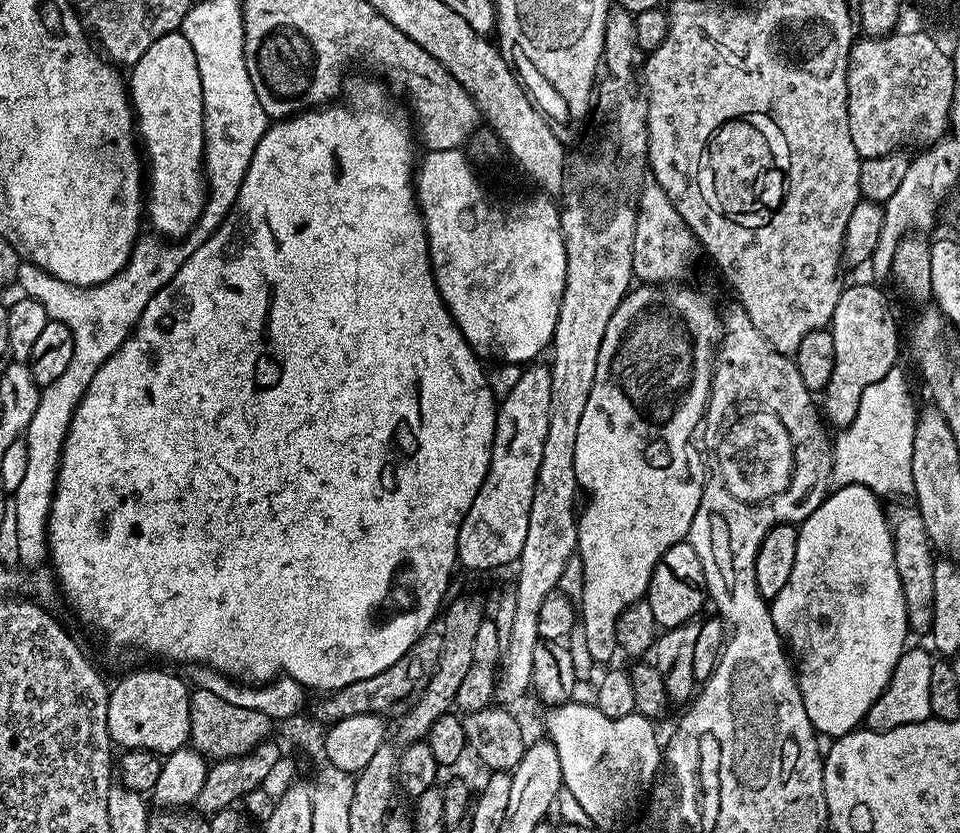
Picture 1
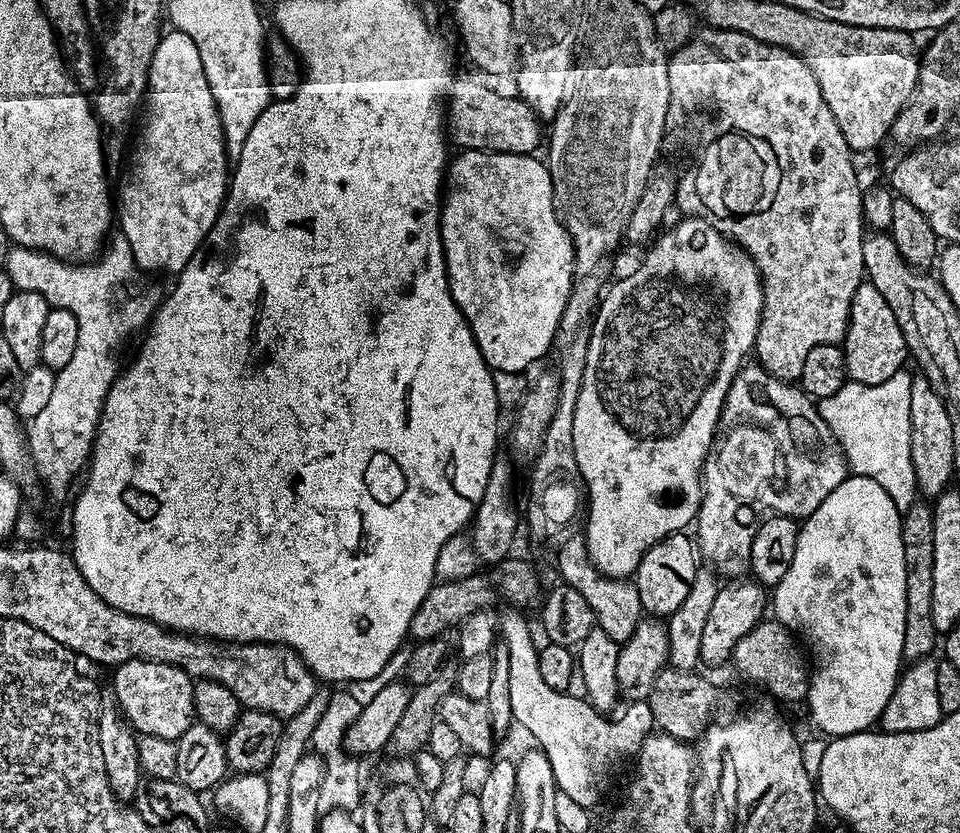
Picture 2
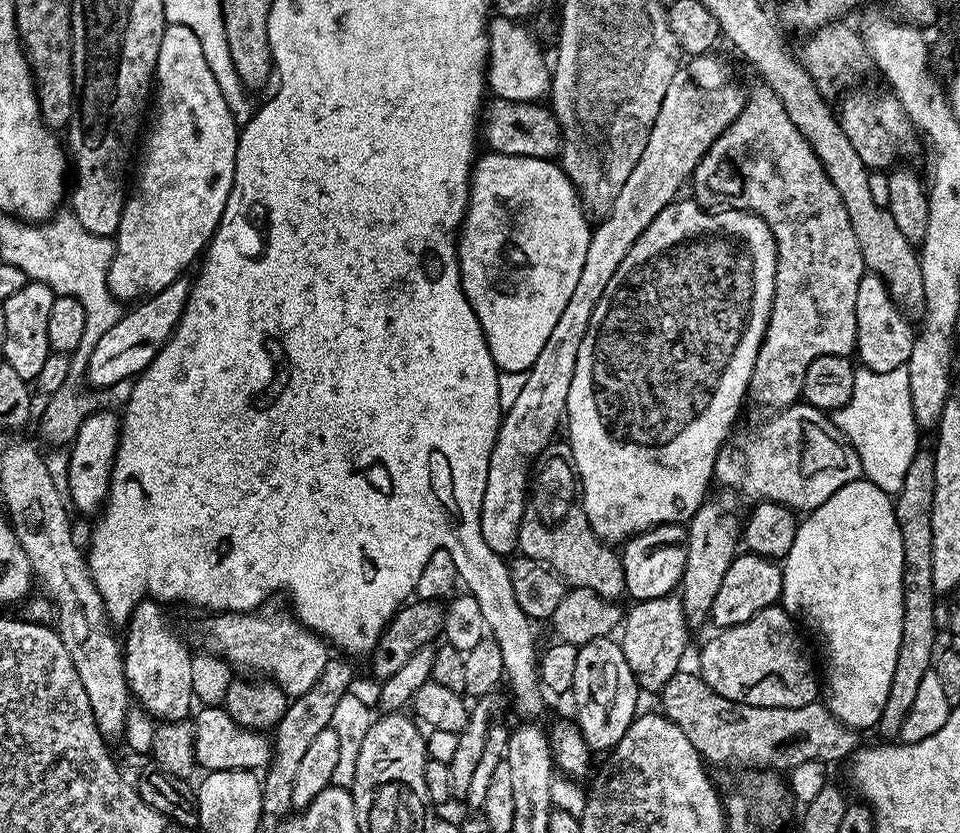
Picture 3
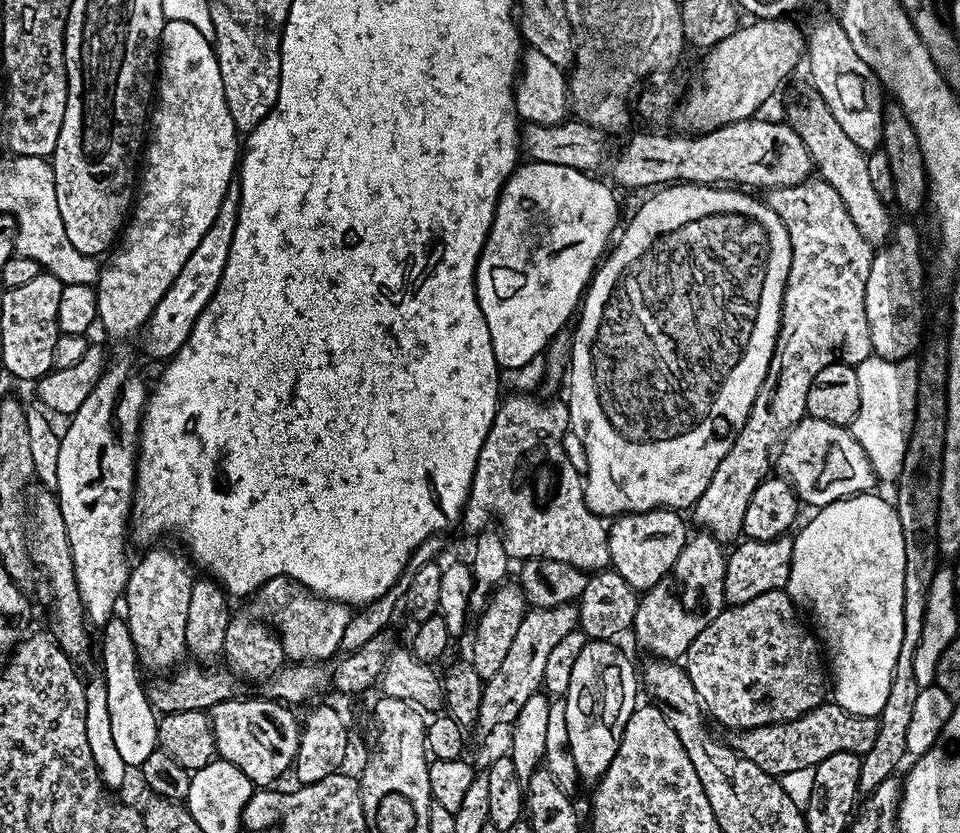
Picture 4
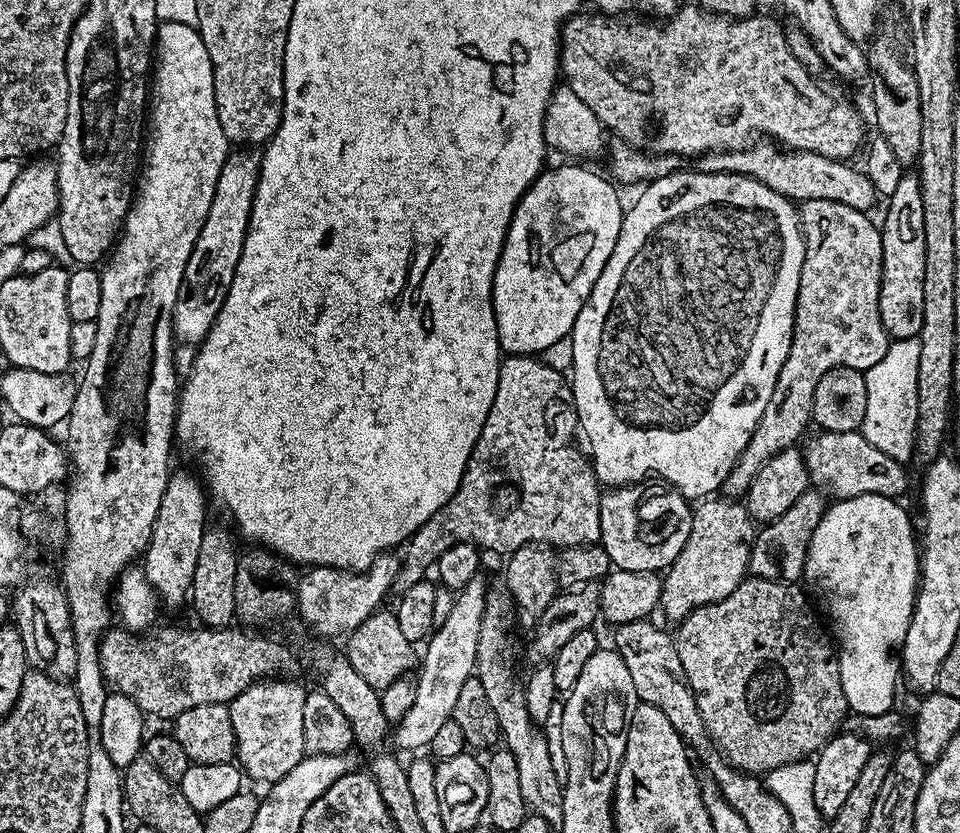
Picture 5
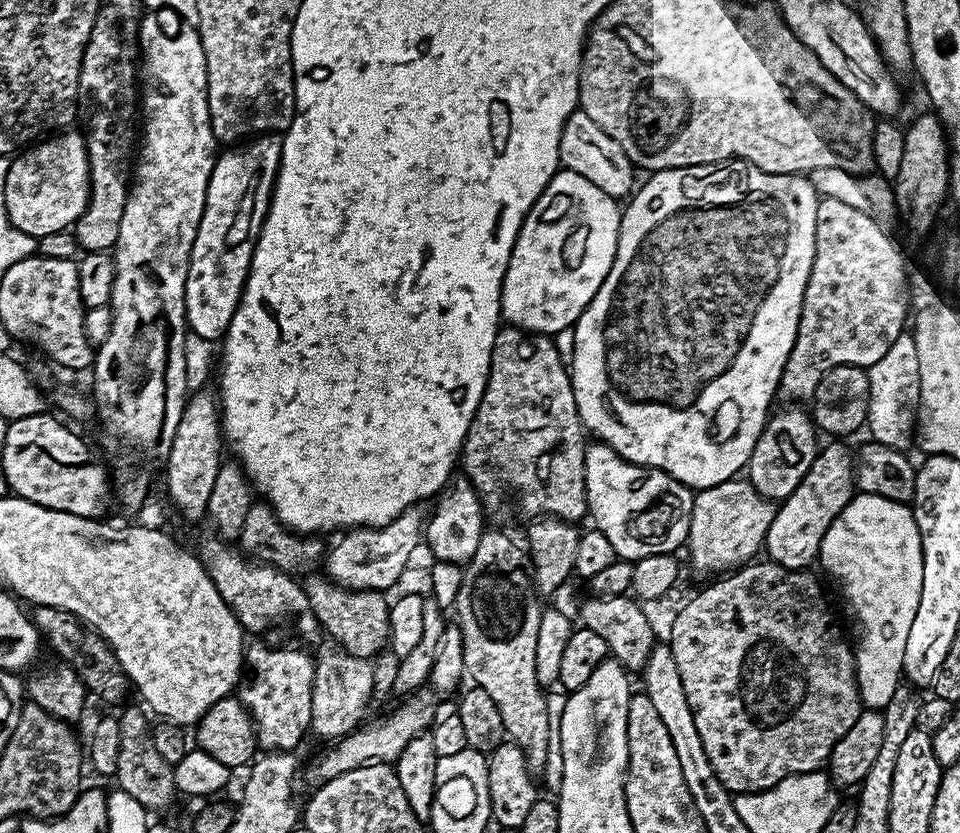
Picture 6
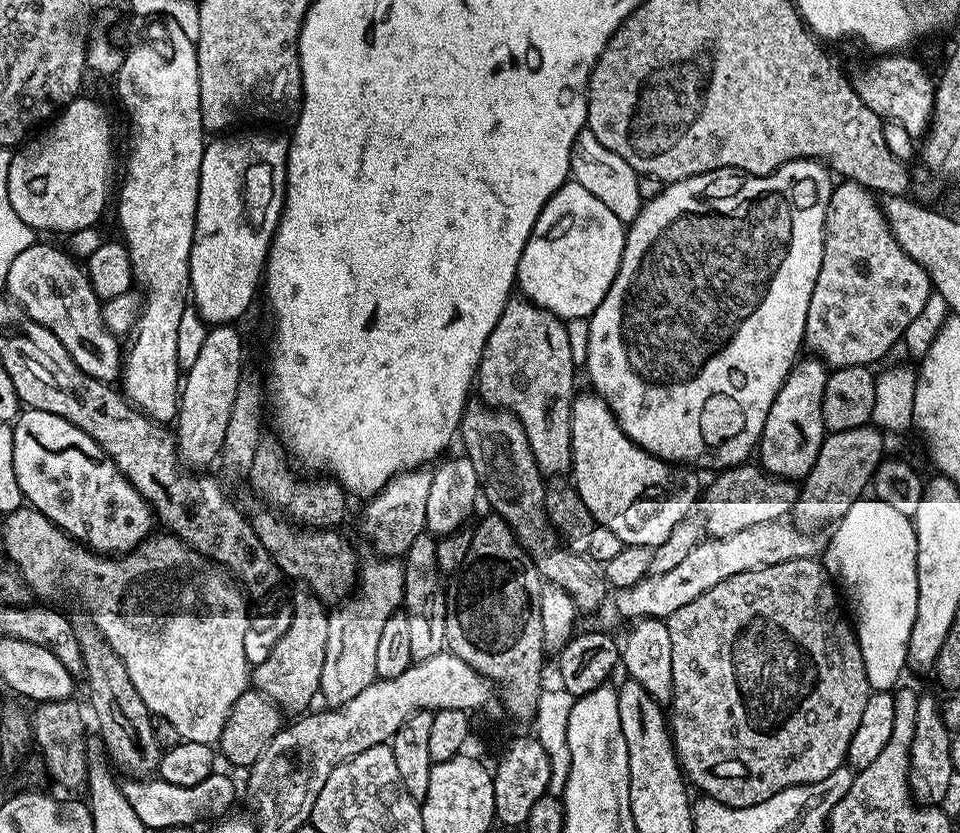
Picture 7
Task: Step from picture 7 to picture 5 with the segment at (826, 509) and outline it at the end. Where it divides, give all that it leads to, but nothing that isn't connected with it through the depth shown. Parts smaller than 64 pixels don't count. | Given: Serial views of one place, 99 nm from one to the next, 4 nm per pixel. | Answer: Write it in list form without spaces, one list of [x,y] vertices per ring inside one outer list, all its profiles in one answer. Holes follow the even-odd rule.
[[[809,490],[782,514],[782,518],[771,520],[757,531],[756,540],[752,543],[752,553],[748,559],[749,573],[757,580],[786,580],[796,582],[804,575],[806,554],[810,538],[814,538],[814,530],[818,530],[818,522],[822,522],[826,500],[819,491]]]

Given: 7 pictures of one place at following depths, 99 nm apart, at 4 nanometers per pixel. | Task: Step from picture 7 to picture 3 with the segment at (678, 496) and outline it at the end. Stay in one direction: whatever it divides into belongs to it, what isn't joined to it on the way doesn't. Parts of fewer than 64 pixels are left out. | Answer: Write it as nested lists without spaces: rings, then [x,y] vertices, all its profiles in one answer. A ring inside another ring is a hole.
[[[660,524],[656,528],[639,532],[623,548],[620,561],[624,571],[624,590],[629,597],[632,595],[633,601],[671,596],[679,589],[684,579],[688,553],[688,529],[684,524]]]

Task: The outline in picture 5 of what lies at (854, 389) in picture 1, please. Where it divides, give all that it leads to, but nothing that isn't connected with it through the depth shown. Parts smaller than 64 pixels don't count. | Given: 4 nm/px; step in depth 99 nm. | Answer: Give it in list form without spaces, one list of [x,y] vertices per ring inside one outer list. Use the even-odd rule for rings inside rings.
[[[905,171],[898,190],[887,197],[888,213],[882,223],[882,274],[878,314],[892,340],[919,337],[922,330],[922,278],[926,278],[926,234],[922,230],[922,194],[915,171]]]

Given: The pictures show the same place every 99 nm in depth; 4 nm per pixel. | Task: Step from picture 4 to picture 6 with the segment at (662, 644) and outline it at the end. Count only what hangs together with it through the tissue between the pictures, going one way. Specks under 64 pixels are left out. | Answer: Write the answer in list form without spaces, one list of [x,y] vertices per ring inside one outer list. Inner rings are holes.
[[[744,478],[699,489],[692,497],[690,530],[686,541],[686,553],[693,570],[720,574],[749,563],[755,557],[752,555],[763,549],[766,530],[770,530],[776,510],[777,505],[758,494],[758,490],[754,490],[754,486]]]

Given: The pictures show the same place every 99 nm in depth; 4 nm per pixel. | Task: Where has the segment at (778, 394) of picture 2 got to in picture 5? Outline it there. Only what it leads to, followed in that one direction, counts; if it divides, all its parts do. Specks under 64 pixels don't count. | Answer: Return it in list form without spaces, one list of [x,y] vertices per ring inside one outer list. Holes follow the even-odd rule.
[[[821,431],[803,449],[804,464],[808,467],[808,479],[817,489],[823,490],[832,498],[847,498],[850,496],[890,496],[900,498],[908,488],[908,468],[894,462],[890,454],[882,454],[878,446],[870,446],[864,433],[826,432]]]

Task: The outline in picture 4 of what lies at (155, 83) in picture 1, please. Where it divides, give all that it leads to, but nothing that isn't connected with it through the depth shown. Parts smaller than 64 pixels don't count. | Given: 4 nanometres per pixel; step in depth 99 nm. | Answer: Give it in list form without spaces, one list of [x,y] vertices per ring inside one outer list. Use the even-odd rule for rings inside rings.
[[[165,20],[158,45],[158,83],[154,88],[150,131],[142,152],[142,171],[138,176],[134,207],[118,247],[107,257],[108,265],[99,269],[94,285],[99,327],[104,327],[114,339],[124,340],[136,331],[137,335],[147,325],[154,314],[154,306],[162,302],[162,294],[170,290],[174,278],[178,278],[178,270],[182,270],[186,258],[194,254],[194,246],[202,242],[202,234],[214,226],[214,218],[218,218],[218,210],[238,172],[238,153],[242,144],[236,139],[238,133],[226,106],[213,41],[204,36],[202,30],[190,26],[190,22]]]

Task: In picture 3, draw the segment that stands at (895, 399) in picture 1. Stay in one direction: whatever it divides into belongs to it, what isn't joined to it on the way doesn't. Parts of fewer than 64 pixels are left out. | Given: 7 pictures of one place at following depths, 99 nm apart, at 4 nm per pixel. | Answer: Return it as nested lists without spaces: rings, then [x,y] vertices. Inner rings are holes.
[[[857,367],[850,402],[831,413],[830,419],[854,446],[860,459],[860,471],[866,479],[877,484],[883,492],[900,492],[906,470],[910,462],[914,462],[914,454],[918,451],[918,425],[910,406],[910,374],[907,367],[885,372]]]

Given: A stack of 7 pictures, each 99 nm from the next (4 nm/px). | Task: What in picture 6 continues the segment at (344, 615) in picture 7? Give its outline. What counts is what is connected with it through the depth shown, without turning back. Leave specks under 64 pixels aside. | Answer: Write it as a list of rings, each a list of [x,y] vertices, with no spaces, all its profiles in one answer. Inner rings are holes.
[[[343,650],[317,657],[312,692],[310,730],[320,738],[336,740],[363,723],[366,706],[374,690],[374,665],[369,659],[348,655]]]

